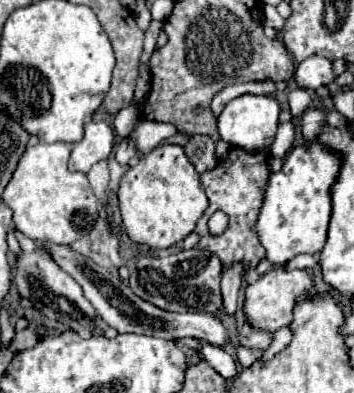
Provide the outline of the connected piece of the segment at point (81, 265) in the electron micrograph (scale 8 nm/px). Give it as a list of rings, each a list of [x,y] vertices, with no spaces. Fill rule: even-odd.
[[[44,242],[42,250],[48,252],[52,256],[52,260],[82,286],[84,296],[90,300],[90,304],[96,308],[96,312],[106,320],[108,326],[116,328],[120,334],[134,332],[134,334],[148,334],[148,336],[158,336],[158,338],[166,338],[166,340],[178,340],[178,338],[188,336],[188,338],[204,340],[204,342],[214,344],[214,346],[224,346],[228,342],[226,326],[218,318],[212,318],[210,314],[204,314],[204,312],[186,312],[186,314],[166,312],[166,310],[146,302],[146,300],[138,298],[130,290],[130,286],[118,276],[116,270],[110,270],[110,268],[104,268],[104,266],[92,262],[88,256],[78,254],[70,246]]]

